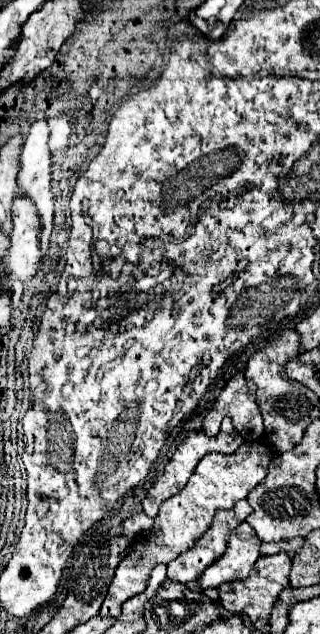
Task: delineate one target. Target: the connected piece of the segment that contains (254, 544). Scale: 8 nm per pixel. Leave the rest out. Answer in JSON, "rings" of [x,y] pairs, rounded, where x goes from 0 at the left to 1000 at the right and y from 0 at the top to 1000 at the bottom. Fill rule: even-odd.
{"rings":[[[753,823],[741,830],[741,836],[728,839],[722,852],[716,852],[716,864],[703,871],[703,877],[691,877],[691,883],[678,883],[678,890],[659,890],[653,899],[641,899],[641,909],[628,909],[628,915],[616,918],[634,931],[647,927],[684,927],[703,918],[734,918],[734,915],[766,915],[784,902],[784,893],[816,880],[816,852],[803,849],[803,842],[791,839],[791,833],[772,823]]]}

